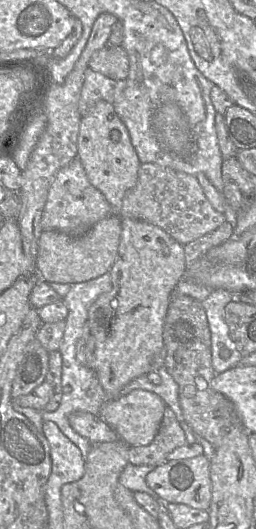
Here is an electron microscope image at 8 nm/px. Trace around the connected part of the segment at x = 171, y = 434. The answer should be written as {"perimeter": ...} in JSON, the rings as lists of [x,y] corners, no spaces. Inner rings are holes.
{"perimeter":[[[166,406],[154,440],[146,446],[130,446],[129,462],[133,465],[160,465],[176,448],[185,445],[186,435],[174,411]]]}

